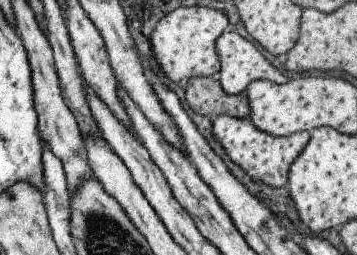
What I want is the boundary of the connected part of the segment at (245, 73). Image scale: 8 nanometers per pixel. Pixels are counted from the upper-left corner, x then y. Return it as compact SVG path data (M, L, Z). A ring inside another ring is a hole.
M230 28L216 39L215 51L219 60L219 69L215 77L227 95L237 95L244 92L249 82L252 81L270 81L277 85L283 85L289 80L264 59L264 56L256 50L256 46L252 42L238 36Z

